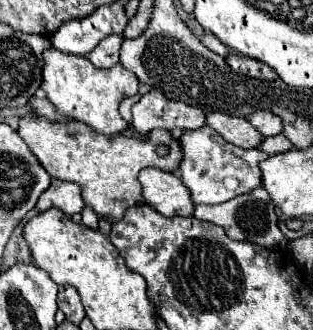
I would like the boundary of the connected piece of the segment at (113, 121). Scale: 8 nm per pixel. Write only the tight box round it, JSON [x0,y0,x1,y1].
[41,50,139,134]

